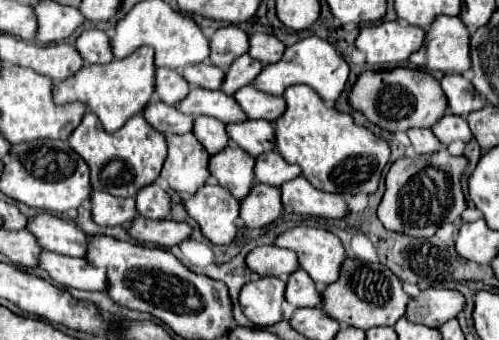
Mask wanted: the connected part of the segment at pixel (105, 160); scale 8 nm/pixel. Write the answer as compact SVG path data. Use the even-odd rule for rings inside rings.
M88 111L80 127L70 135L70 147L88 163L92 189L108 191L114 197L136 197L142 187L152 185L152 181L158 179L168 155L166 137L156 131L142 115L128 119L120 131L106 133L104 127L100 127L100 119Z

